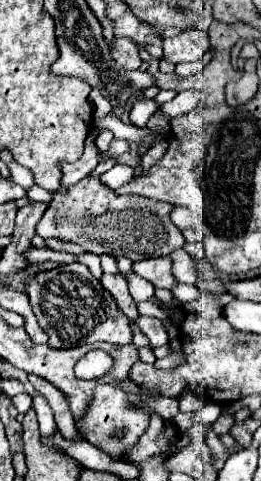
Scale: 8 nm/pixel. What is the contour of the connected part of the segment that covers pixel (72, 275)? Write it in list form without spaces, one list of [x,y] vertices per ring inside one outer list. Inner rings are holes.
[[[68,264],[48,272],[40,272],[26,282],[26,288],[38,324],[50,338],[48,346],[74,348],[94,342],[132,342],[130,320],[118,310],[112,294],[104,290],[100,280],[96,280],[84,264]]]

